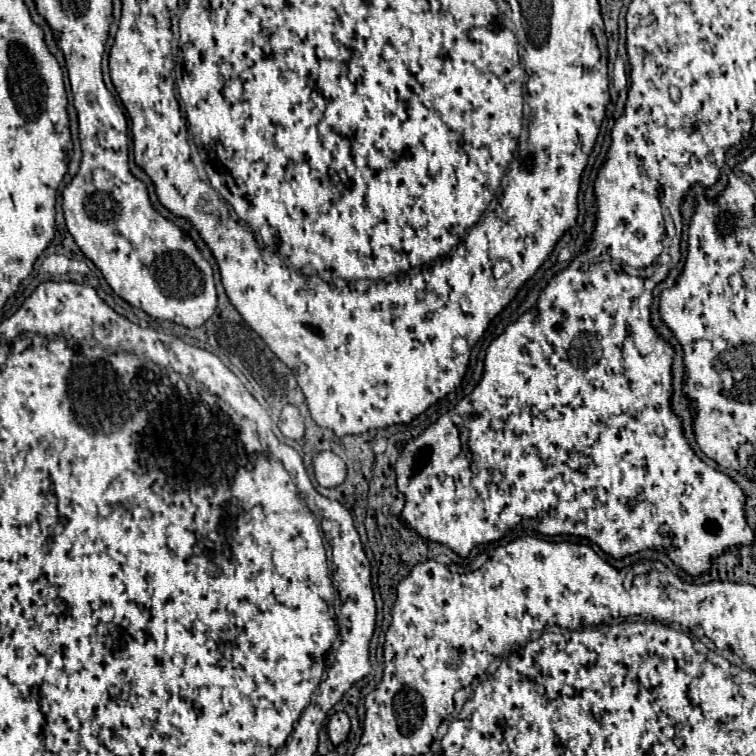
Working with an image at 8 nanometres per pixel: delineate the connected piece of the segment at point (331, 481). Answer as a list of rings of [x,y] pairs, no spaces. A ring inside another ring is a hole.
[[[320,452],[314,458],[314,476],[316,482],[324,488],[340,486],[346,478],[346,464],[334,452]]]

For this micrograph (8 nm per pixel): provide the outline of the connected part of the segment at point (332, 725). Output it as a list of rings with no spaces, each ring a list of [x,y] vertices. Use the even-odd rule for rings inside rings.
[[[346,712],[332,714],[332,718],[328,722],[328,736],[330,736],[332,744],[338,746],[340,742],[344,742],[346,736],[348,736],[348,732],[350,732],[350,720],[348,720]]]

